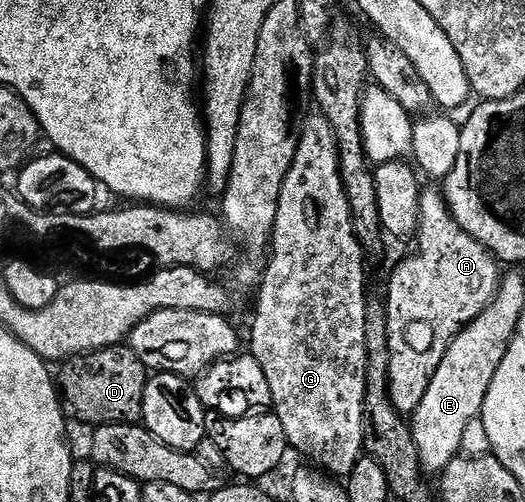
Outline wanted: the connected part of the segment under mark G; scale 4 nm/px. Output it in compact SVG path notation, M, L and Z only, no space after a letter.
M306 114L300 124L297 152L279 193L271 254L255 291L257 312L249 331L248 350L266 375L272 397L271 411L282 422L290 448L307 457L321 459L319 465L325 473L343 479L364 454L365 261L361 257L363 248L353 228L351 205L341 180L337 138L325 115L312 114Z

